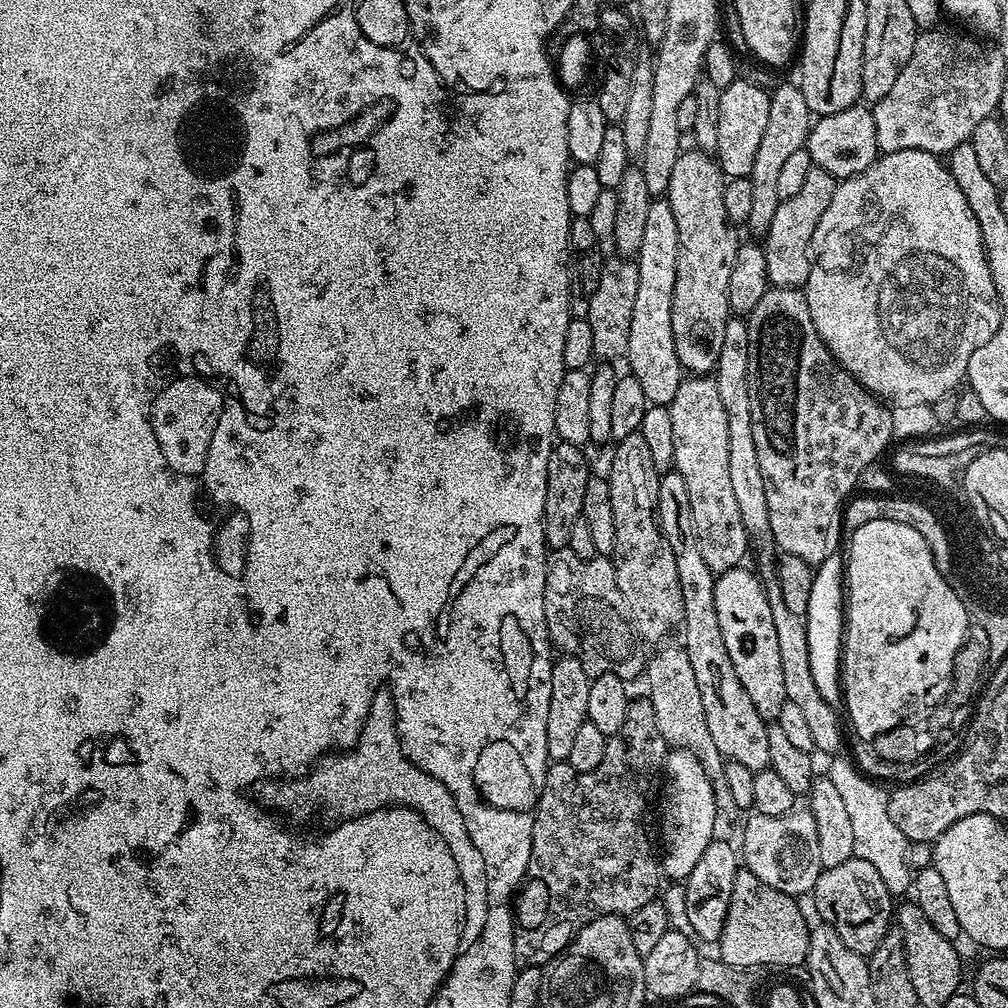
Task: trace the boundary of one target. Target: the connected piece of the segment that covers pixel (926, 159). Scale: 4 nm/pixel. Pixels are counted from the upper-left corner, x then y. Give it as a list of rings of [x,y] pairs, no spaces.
[[[922,150],[885,152],[877,155],[874,163],[866,166],[866,170],[839,181],[834,190],[834,198],[830,198],[830,206],[826,206],[826,214],[822,214],[822,222],[818,222],[814,230],[811,254],[812,269],[807,282],[802,286],[802,291],[810,306],[810,318],[822,342],[830,350],[833,358],[867,392],[879,396],[889,405],[931,405],[938,398],[955,393],[961,387],[959,384],[967,377],[970,354],[974,354],[978,346],[990,342],[990,338],[994,338],[1000,325],[1000,299],[990,278],[990,266],[986,262],[982,234],[978,230],[978,218],[974,218],[970,202],[966,202],[962,190],[958,190],[958,182],[954,182],[954,178],[948,172],[947,163],[939,155]]]

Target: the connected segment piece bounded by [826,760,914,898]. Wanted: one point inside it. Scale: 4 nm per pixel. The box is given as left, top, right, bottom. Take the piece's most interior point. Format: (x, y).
(876, 840)

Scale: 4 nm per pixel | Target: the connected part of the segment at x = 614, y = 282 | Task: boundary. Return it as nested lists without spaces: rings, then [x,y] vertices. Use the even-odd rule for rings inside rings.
[[[619,254],[605,259],[598,290],[588,299],[586,319],[590,322],[590,331],[594,334],[594,357],[600,362],[616,362],[616,359],[627,357],[630,346],[630,318],[634,318],[634,297],[638,294],[638,266],[635,259],[625,258]]]

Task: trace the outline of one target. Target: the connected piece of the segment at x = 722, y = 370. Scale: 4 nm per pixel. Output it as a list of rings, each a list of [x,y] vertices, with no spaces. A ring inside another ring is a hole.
[[[729,315],[726,322],[726,335],[722,338],[722,350],[718,350],[718,362],[714,369],[714,379],[718,386],[718,394],[722,397],[722,406],[726,409],[726,422],[730,433],[730,482],[734,489],[734,499],[738,501],[738,511],[742,514],[742,526],[746,526],[746,534],[751,551],[756,552],[758,575],[764,586],[764,593],[770,602],[770,614],[774,614],[774,630],[778,633],[778,654],[782,657],[782,683],[786,685],[786,694],[790,702],[795,702],[802,709],[806,718],[816,752],[836,752],[844,740],[844,732],[840,729],[842,716],[831,708],[822,698],[821,692],[814,682],[813,671],[810,670],[809,643],[806,640],[807,626],[805,617],[792,613],[782,599],[782,586],[776,576],[778,552],[774,542],[774,534],[770,530],[770,505],[766,502],[766,482],[762,482],[762,470],[758,467],[758,450],[754,446],[754,414],[750,414],[750,330],[747,319]]]

